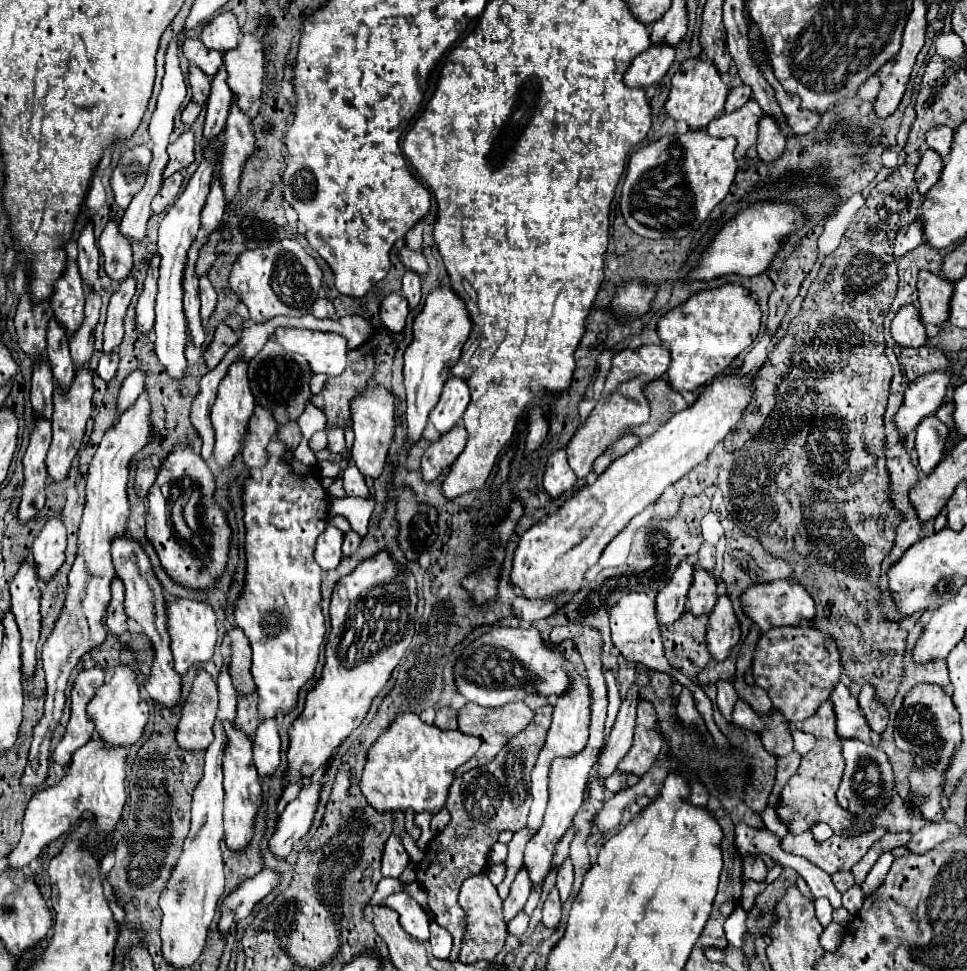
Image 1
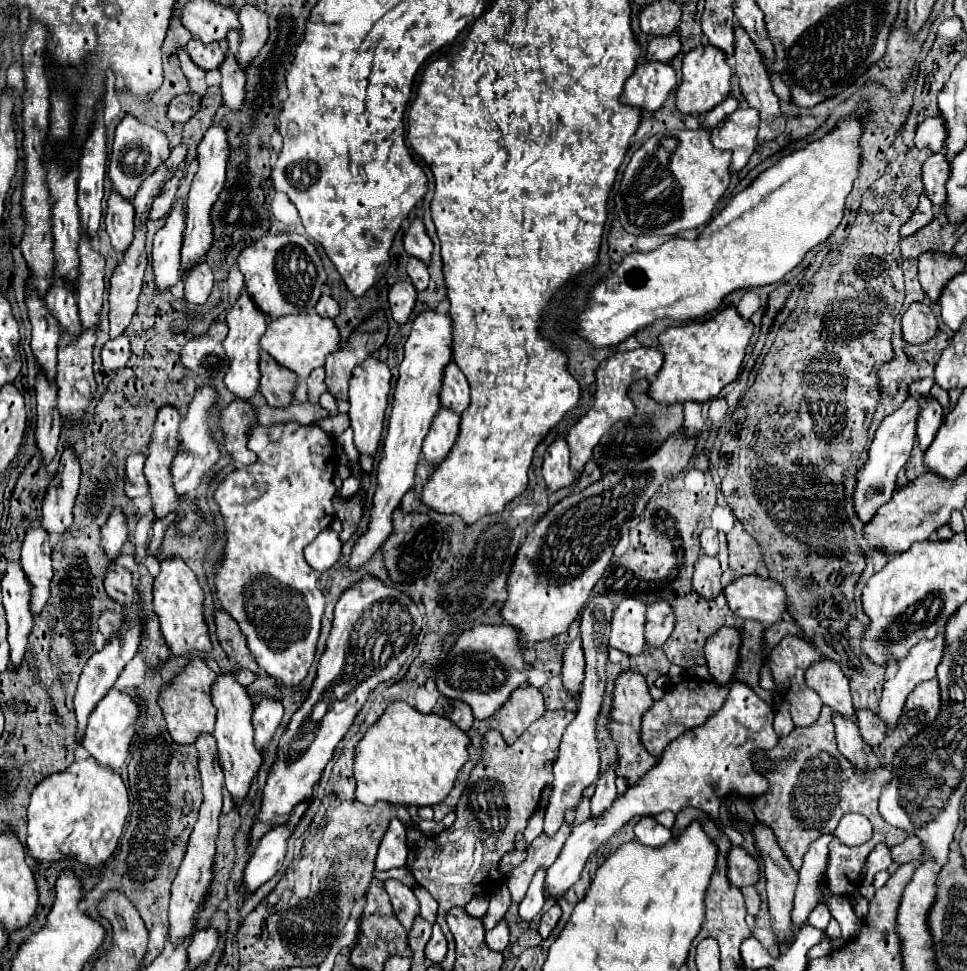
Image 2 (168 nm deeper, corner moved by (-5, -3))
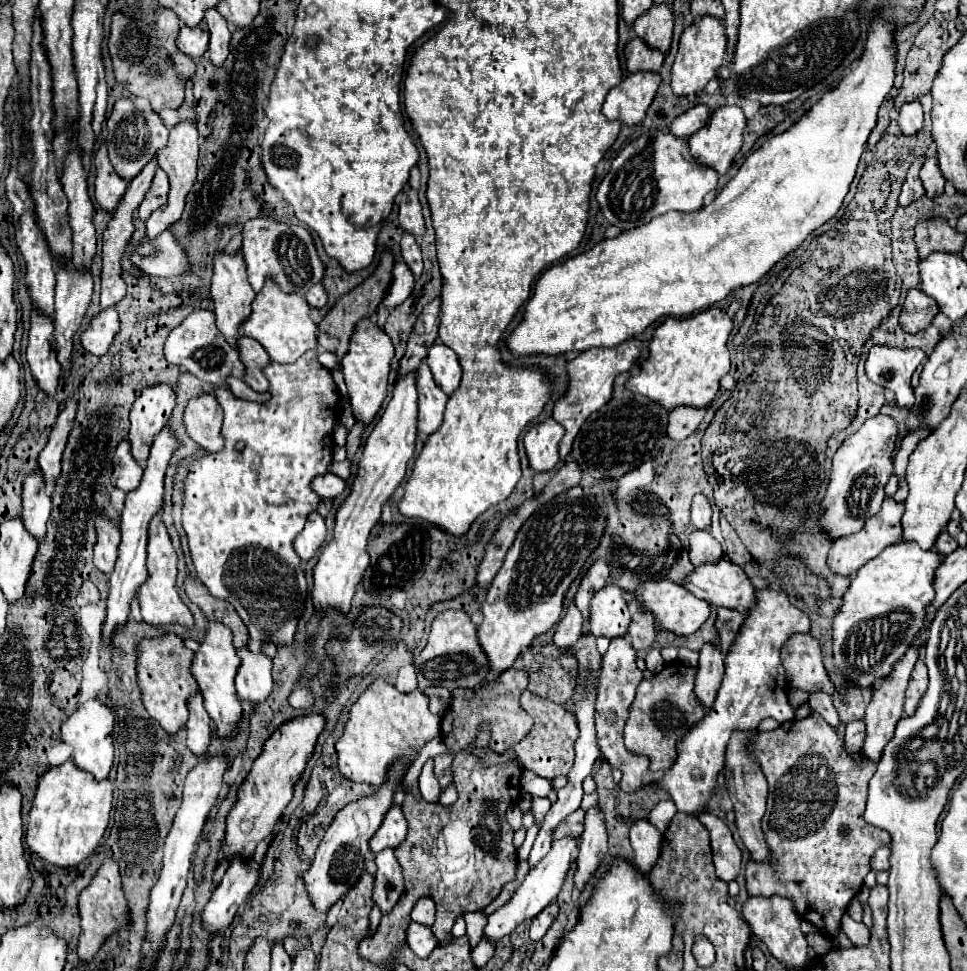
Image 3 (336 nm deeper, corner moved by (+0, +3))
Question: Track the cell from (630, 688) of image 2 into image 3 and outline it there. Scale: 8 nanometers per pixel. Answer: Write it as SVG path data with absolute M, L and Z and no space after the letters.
M614 637L610 641L608 651L602 655L602 667L598 677L598 699L596 699L596 731L598 731L598 747L612 769L622 771L622 779L618 787L624 793L634 793L642 787L642 777L648 769L648 757L634 755L624 747L622 729L628 719L628 709L636 697L636 687L644 679L642 671L636 667L636 651L628 643L626 637Z

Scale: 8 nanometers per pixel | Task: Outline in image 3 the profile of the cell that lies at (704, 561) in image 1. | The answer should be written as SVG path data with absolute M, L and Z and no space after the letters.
M694 495L692 499L692 523L696 529L706 529L710 527L710 517L712 517L712 509L710 503L706 499L706 495Z

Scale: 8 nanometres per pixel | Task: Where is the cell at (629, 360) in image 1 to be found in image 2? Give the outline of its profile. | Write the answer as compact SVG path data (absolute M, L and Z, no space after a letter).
M635 349L635 351L625 351L625 353L615 353L607 359L605 367L597 369L597 395L595 395L595 405L593 409L587 411L571 429L567 435L567 443L571 449L571 469L579 477L585 463L593 457L593 449L599 443L599 439L617 423L617 421L627 421L635 417L635 405L627 395L627 389L633 381L639 379L653 379L659 369L663 367L663 353L659 349Z

